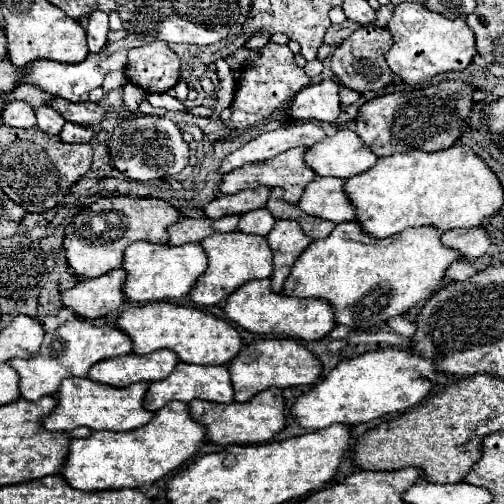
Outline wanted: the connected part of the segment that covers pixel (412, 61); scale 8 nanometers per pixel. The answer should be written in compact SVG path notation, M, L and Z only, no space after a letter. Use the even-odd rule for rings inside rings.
M418 2L396 6L392 22L388 22L388 32L392 34L394 44L386 54L386 62L394 74L412 86L424 84L440 72L462 70L472 62L476 54L474 32L462 18L448 20L436 12L430 12Z

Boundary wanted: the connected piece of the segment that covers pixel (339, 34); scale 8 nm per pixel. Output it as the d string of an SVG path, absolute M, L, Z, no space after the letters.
M346 18L342 24L332 24L332 26L328 28L328 32L326 32L326 40L324 40L324 42L326 42L328 46L332 46L332 44L338 46L338 44L340 44L348 34L352 34L358 26L362 26L362 24L352 24L348 18Z

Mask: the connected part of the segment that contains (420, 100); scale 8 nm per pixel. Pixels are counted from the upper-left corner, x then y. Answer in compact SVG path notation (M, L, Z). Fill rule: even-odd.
M444 80L410 92L392 92L376 96L360 106L356 116L356 134L376 156L392 156L410 150L436 152L454 146L468 126L474 106L474 86L466 80Z

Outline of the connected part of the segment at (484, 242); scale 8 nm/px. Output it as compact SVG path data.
M478 226L478 228L454 228L442 234L442 242L454 250L460 252L464 258L480 258L490 248L492 240L490 234Z

